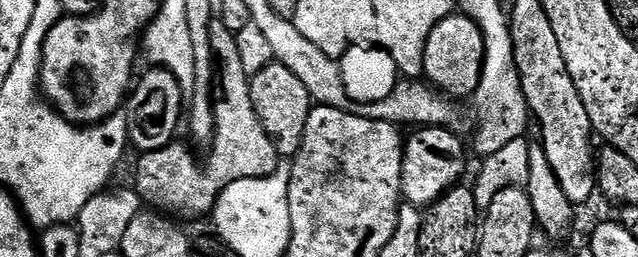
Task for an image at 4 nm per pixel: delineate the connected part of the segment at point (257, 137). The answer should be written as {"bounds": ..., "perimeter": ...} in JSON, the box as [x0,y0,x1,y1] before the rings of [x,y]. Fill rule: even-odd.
{"bounds":[134,18,278,219],"perimeter":[[[213,18],[210,25],[210,49],[216,68],[212,104],[216,134],[212,136],[208,164],[200,167],[191,149],[183,147],[179,141],[173,141],[157,151],[143,152],[136,163],[134,190],[149,208],[165,216],[185,215],[188,219],[195,215],[211,216],[220,194],[234,181],[266,177],[278,170],[276,146],[270,141],[266,129],[262,129],[258,113],[254,113],[254,101],[250,101],[250,77],[242,67],[236,34],[226,29],[220,18]]]}

